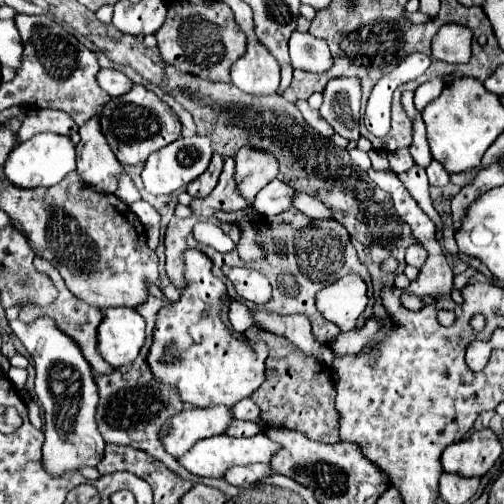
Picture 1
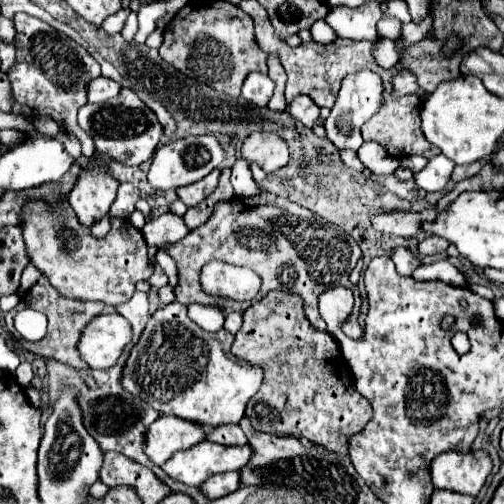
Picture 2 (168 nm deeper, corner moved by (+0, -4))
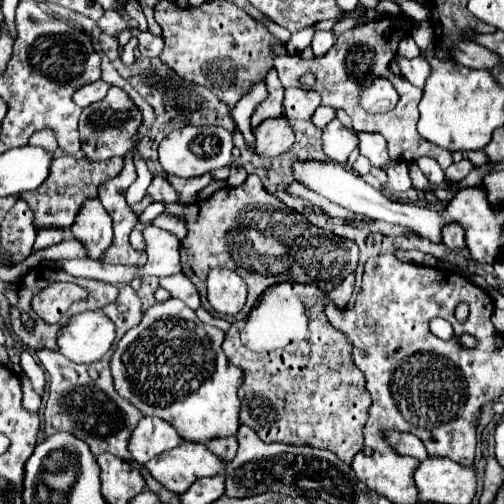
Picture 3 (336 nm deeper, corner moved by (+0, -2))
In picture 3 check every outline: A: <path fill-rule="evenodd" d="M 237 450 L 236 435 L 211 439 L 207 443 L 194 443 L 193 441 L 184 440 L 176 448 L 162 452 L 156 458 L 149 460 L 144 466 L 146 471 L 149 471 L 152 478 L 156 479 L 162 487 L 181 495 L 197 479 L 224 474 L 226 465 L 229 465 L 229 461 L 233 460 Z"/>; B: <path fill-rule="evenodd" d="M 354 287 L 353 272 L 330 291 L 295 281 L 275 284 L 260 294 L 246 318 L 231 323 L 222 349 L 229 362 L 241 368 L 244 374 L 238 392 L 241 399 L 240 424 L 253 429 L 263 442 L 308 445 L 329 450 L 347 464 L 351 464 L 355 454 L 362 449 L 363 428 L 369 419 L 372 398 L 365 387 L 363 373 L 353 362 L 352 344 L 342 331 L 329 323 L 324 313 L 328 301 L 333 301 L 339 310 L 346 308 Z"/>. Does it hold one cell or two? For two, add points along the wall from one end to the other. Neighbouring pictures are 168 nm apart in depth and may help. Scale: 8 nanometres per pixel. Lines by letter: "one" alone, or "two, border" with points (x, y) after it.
A: two, border (206, 443), (205, 446), (210, 451), (219, 454), (228, 461)
B: one

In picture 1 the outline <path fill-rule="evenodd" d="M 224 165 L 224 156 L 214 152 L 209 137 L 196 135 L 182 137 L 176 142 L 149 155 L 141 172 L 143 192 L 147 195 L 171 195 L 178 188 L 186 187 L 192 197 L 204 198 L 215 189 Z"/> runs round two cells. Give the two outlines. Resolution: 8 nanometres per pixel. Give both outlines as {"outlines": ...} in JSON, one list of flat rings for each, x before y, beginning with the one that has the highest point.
{"outlines":[[[196,135,190,138,182,137,176,142,161,148,157,152,149,155,149,159,144,163,141,172,143,192,147,195,171,195,178,188,186,187,195,178,205,173,205,169,210,164,214,150,209,137]],[[214,152,212,154,210,164,205,169,205,173,201,174,200,177,195,178,193,182,190,182,186,186,186,191,192,197,204,198,209,195,210,192,215,189,216,184,218,184,219,175,222,172,224,165,224,156]]]}

